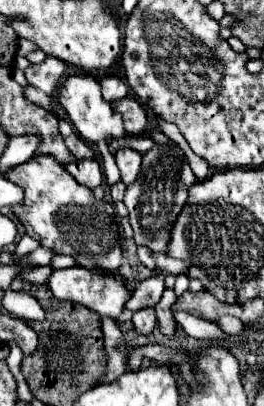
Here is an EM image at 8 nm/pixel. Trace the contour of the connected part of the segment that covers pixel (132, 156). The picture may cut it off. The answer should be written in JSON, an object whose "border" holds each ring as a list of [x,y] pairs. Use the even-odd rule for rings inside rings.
{"border":[[[119,148],[115,152],[115,160],[121,170],[121,182],[125,186],[131,186],[139,178],[139,172],[141,172],[141,154],[131,148]]]}

